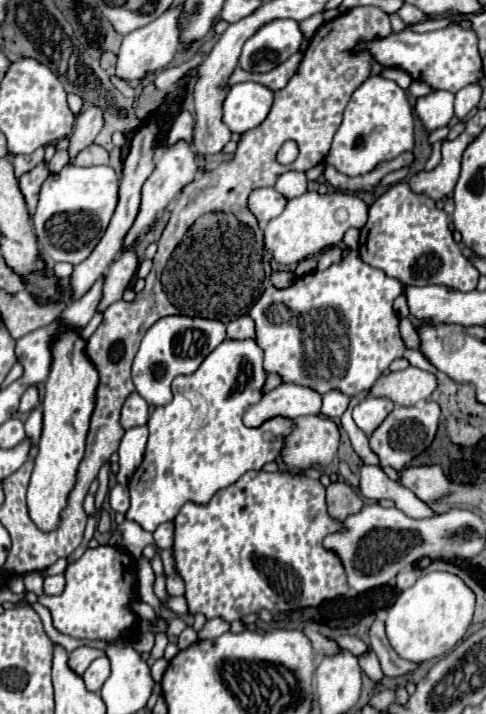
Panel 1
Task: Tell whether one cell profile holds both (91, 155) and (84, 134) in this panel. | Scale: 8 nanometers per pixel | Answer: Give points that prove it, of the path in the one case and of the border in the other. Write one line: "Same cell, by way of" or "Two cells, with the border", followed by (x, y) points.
Two cells, with the border (72, 163), (74, 161), (74, 158), (83, 149), (85, 149), (85, 147), (89, 147), (89, 145), (94, 144)

